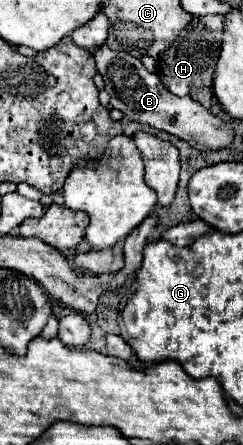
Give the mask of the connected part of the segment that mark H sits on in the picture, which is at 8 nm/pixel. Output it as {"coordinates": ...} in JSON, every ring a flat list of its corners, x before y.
{"coordinates":[[224,16,192,18,192,22,178,34,174,44,158,58,158,76,170,88,170,92,174,92,176,96,188,94,206,108,212,106,214,102,212,76,216,60,220,56,222,36,224,36]]}

